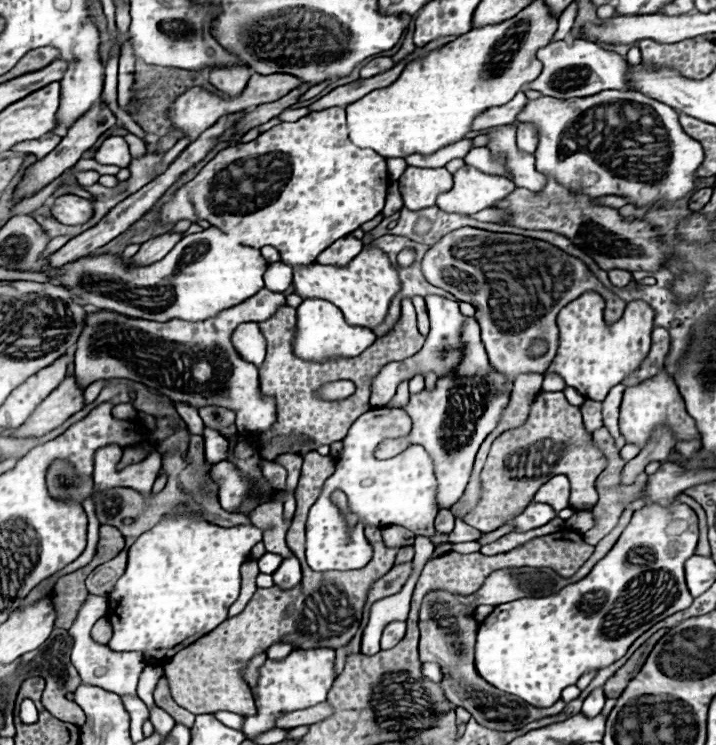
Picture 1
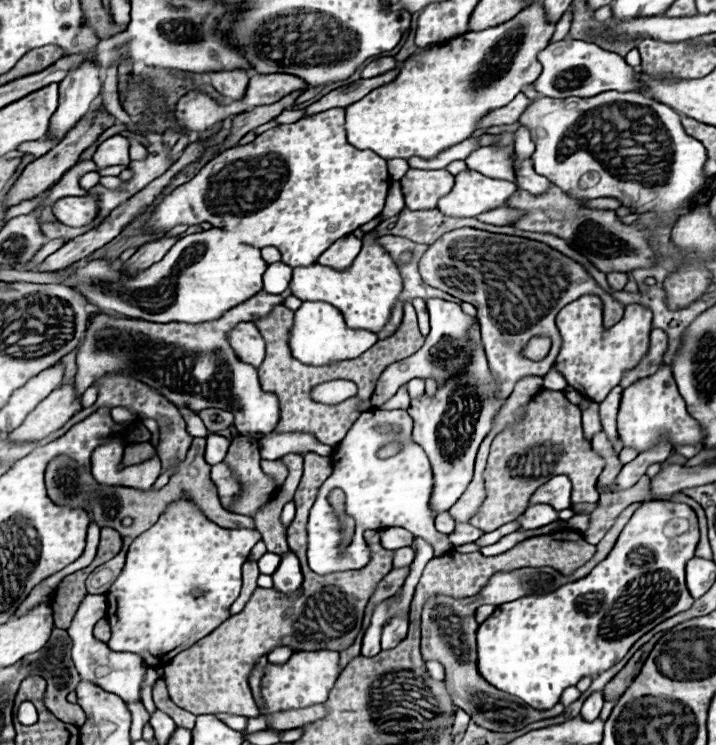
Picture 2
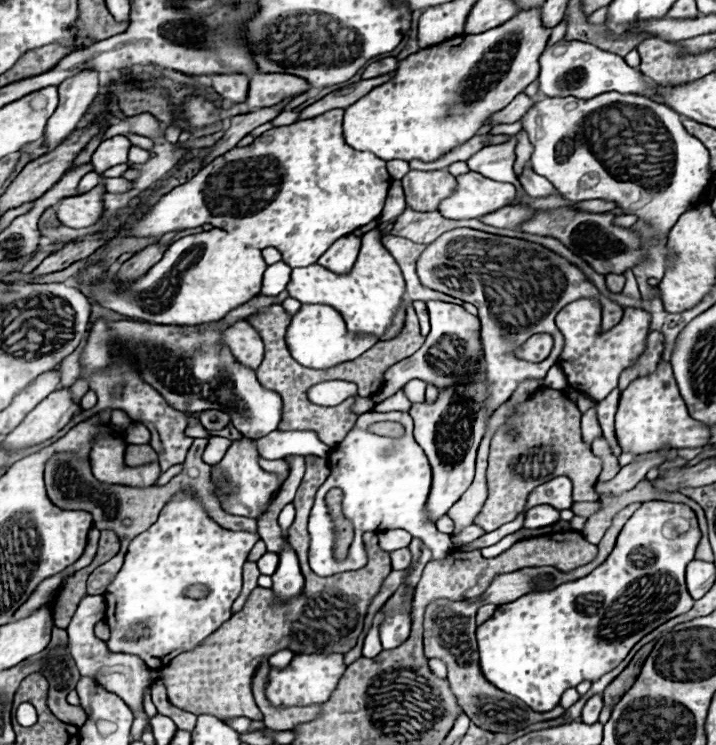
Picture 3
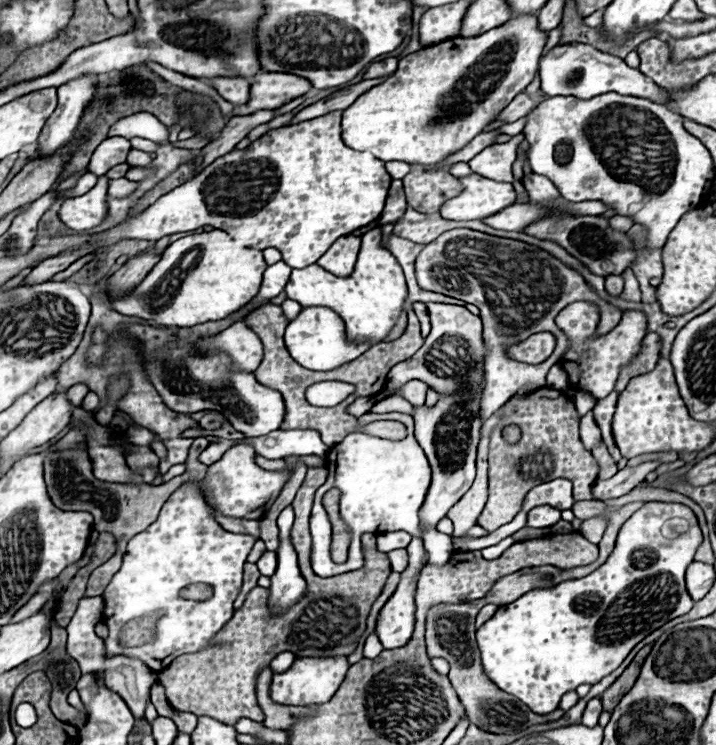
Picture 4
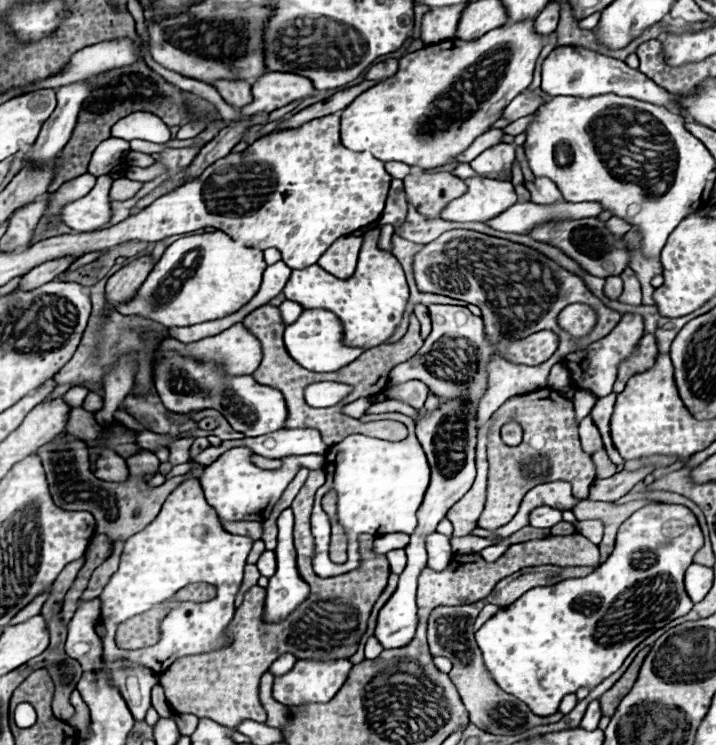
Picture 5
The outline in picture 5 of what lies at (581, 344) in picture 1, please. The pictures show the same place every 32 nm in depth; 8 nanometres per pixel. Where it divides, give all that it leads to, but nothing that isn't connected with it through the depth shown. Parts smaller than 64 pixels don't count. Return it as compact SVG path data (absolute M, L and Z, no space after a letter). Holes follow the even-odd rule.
M570 304L558 314L558 324L562 330L566 330L572 338L580 338L592 332L596 326L596 312L588 304ZM624 314L622 320L618 322L618 326L604 338L576 350L570 352L564 358L564 364L570 372L570 380L574 384L574 388L578 390L588 390L592 392L596 398L604 398L612 392L612 386L616 382L618 376L618 366L628 360L632 356L632 352L638 348L638 340L644 336L644 318L640 314Z

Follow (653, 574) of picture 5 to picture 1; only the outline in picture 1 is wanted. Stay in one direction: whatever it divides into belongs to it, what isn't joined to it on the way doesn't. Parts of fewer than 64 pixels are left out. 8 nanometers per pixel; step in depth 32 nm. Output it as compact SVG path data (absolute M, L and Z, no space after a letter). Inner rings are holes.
M652 504L634 512L618 542L592 572L558 594L496 606L478 628L476 668L480 676L498 690L548 708L584 672L610 666L656 622L688 608L694 598L684 582L684 562L696 552L698 518L686 504L676 508L660 510Z

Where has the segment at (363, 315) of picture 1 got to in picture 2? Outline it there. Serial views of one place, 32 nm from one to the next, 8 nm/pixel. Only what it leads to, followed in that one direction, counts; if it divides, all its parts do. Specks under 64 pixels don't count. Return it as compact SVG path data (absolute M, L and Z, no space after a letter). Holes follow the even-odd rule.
M372 232L366 234L362 242L364 242L364 246L362 246L360 254L352 262L352 266L346 270L334 270L334 268L328 268L322 264L296 268L292 274L290 290L300 300L322 300L322 302L336 306L342 312L342 316L350 328L378 332L386 324L390 310L402 292L402 278L400 278L398 266L376 244L376 236Z

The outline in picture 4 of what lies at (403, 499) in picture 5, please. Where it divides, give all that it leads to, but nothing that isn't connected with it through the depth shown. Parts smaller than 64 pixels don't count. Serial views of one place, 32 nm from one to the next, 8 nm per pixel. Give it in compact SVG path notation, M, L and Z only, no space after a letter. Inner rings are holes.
M368 412L358 418L358 424L366 426L376 420L402 422L408 430L406 438L404 440L384 440L384 438L370 436L364 432L352 432L340 444L330 448L330 452L326 456L326 466L328 466L330 474L328 474L326 484L320 486L316 492L316 500L314 500L314 508L312 508L312 516L310 516L310 534L312 534L310 562L312 562L312 570L322 578L358 570L358 568L354 568L358 554L348 552L348 560L342 564L332 562L332 558L330 558L328 514L322 504L322 498L330 488L338 488L342 492L340 514L346 520L346 524L352 528L352 544L354 546L360 544L360 536L364 532L382 534L382 532L392 532L392 530L404 530L404 532L408 532L412 536L420 536L424 540L426 550L430 554L430 560L428 560L430 564L438 564L438 566L446 564L446 560L454 552L450 536L440 534L434 528L422 530L422 524L420 524L420 508L422 508L428 488L430 488L430 466L428 466L424 450L418 446L416 438L414 438L412 416L400 414L400 412L388 412L388 414Z

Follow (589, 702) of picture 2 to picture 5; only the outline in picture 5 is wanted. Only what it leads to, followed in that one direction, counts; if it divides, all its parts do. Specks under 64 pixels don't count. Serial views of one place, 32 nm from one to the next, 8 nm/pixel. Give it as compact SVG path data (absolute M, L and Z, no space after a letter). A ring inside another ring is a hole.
M592 700L592 702L588 704L588 708L586 708L586 714L584 714L580 726L582 726L582 728L596 728L600 716L602 716L602 712L600 712L600 702L598 702L598 700Z

